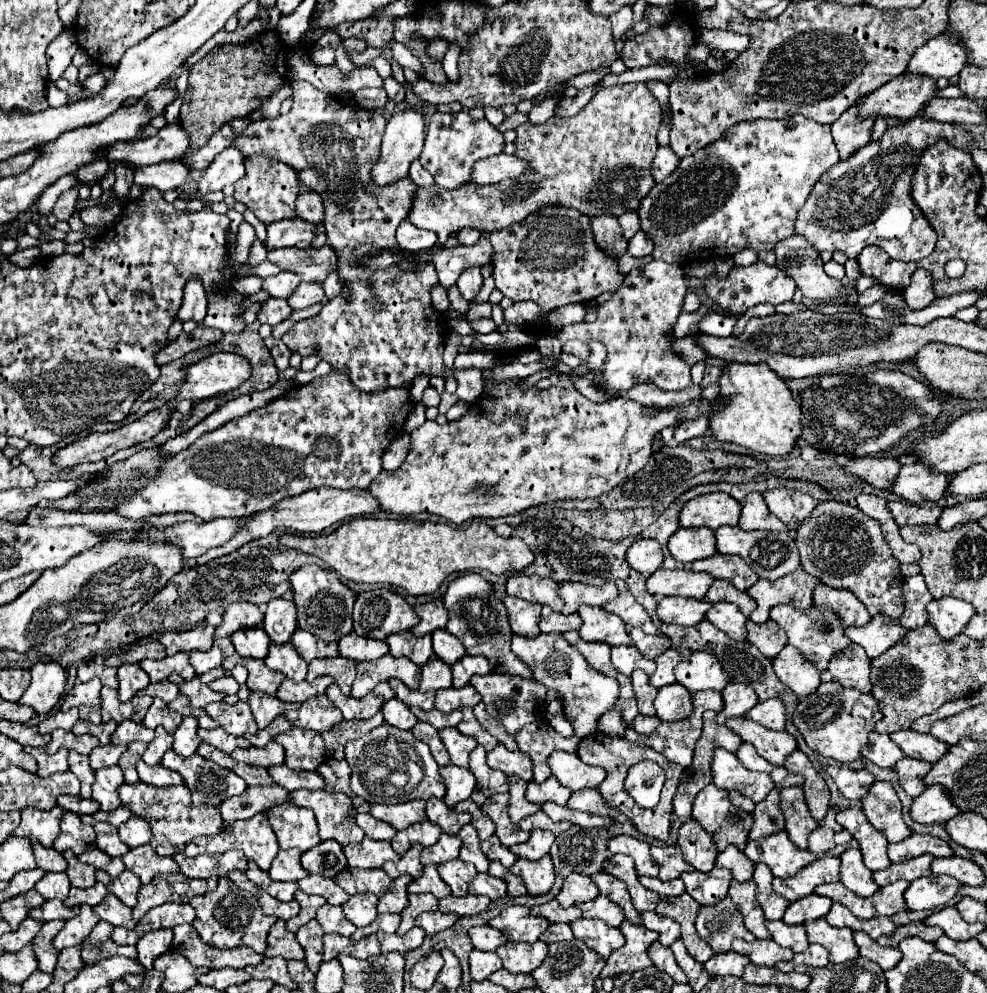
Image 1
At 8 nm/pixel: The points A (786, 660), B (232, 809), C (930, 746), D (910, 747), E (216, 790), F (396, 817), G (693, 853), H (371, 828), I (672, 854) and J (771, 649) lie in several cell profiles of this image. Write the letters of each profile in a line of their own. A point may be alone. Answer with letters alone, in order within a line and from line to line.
A
B
C D
E
F
G
H
I
J

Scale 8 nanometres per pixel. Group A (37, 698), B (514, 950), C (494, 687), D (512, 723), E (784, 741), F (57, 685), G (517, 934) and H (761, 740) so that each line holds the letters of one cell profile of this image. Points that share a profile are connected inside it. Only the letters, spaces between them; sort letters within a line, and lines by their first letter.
A F
B
C D
E H
G

